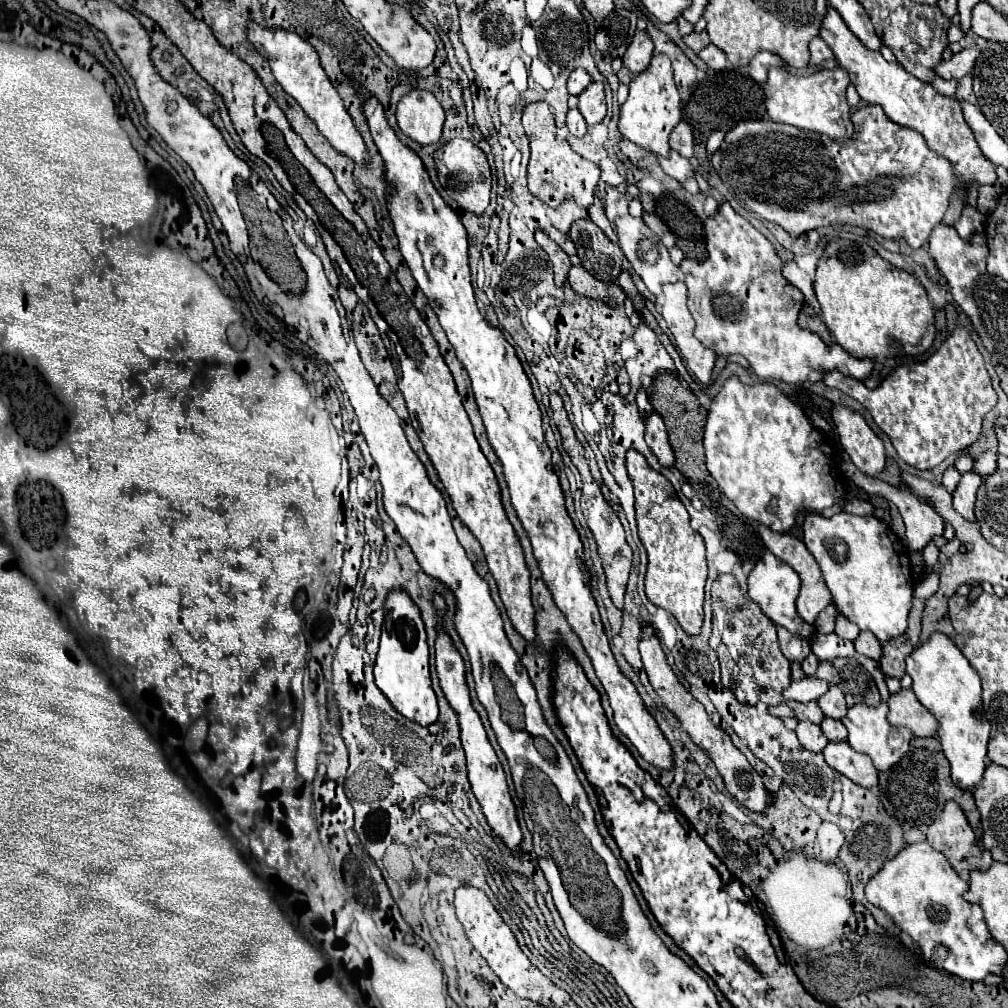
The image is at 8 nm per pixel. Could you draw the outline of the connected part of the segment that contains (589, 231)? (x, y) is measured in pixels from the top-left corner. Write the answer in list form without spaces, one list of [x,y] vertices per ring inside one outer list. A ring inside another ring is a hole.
[[[589,218],[577,220],[569,230],[569,238],[575,242],[577,256],[589,274],[601,282],[613,282],[619,276],[625,260],[621,248],[613,244]]]

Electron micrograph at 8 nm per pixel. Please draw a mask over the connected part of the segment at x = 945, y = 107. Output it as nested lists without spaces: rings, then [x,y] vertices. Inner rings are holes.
[[[831,8],[823,18],[819,36],[833,50],[839,66],[847,70],[847,74],[849,74],[853,86],[857,88],[857,94],[861,96],[861,100],[865,100],[867,104],[881,106],[885,110],[885,116],[891,122],[919,132],[925,138],[929,150],[935,150],[937,154],[945,156],[951,162],[955,176],[959,178],[959,188],[957,188],[955,194],[951,194],[951,198],[949,198],[951,204],[947,208],[947,214],[943,216],[943,224],[951,226],[961,216],[969,188],[973,184],[979,184],[979,186],[995,184],[995,180],[997,180],[995,166],[983,156],[983,152],[979,150],[979,146],[975,142],[973,130],[967,126],[967,122],[963,118],[961,102],[957,98],[949,98],[949,96],[939,94],[937,90],[933,90],[931,84],[925,84],[925,82],[917,80],[915,76],[911,76],[901,64],[897,64],[897,62],[891,64],[879,52],[865,48],[859,42],[859,38],[855,38],[847,30],[847,26],[843,26],[843,20]],[[967,158],[969,158],[969,186],[967,186]],[[973,176],[975,176],[975,182],[973,182]]]

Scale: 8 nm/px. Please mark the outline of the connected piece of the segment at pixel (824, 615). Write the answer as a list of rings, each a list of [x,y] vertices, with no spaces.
[[[829,604],[829,606],[827,606],[827,608],[817,616],[817,622],[815,622],[817,632],[823,632],[823,634],[833,632],[835,616],[837,616],[837,610],[835,610],[835,606],[833,606],[833,604]]]

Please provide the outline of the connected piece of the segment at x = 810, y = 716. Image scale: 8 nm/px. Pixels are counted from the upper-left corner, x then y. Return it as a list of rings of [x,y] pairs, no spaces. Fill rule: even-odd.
[[[789,700],[787,706],[795,712],[795,716],[799,720],[809,720],[809,722],[815,722],[815,724],[821,724],[823,720],[823,712],[821,708],[817,706],[817,702],[795,702],[795,700]]]

